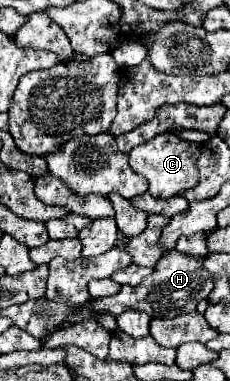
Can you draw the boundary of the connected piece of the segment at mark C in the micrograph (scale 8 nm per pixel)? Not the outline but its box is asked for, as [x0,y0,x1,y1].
[129,134,201,198]

